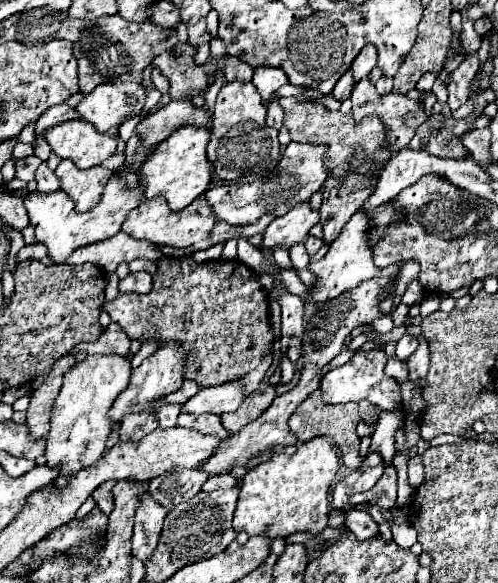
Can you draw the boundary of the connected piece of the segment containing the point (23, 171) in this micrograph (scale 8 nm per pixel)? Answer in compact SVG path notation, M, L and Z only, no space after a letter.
M36 155L24 157L24 159L16 159L16 179L20 181L30 181L36 175L36 169L40 167L40 159Z

